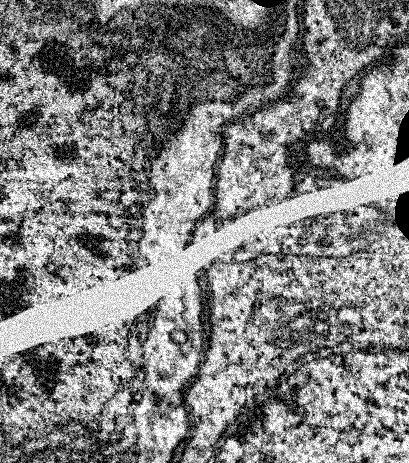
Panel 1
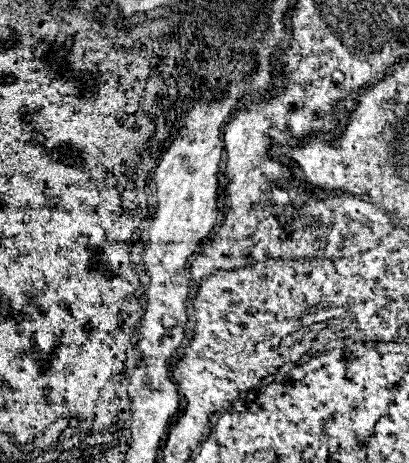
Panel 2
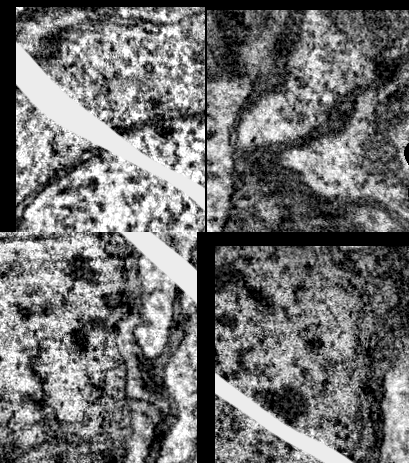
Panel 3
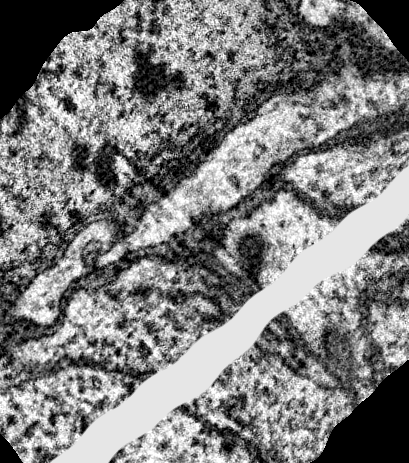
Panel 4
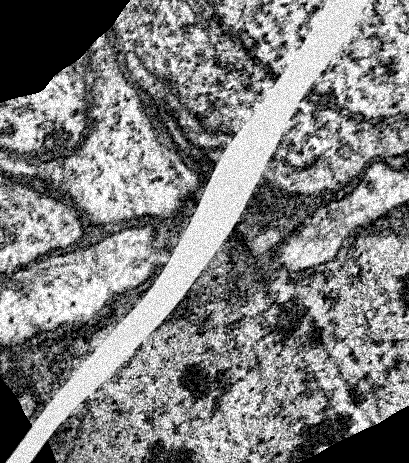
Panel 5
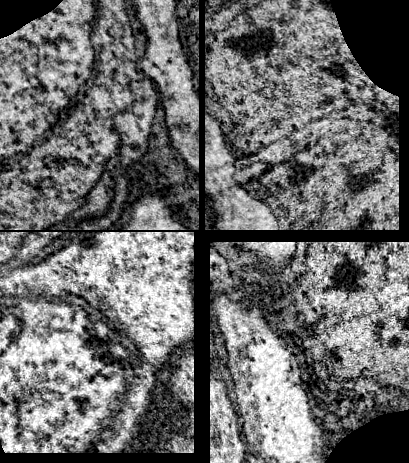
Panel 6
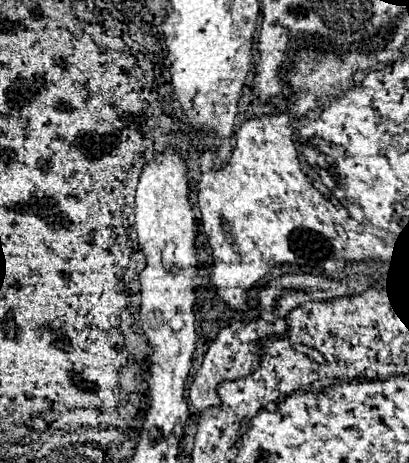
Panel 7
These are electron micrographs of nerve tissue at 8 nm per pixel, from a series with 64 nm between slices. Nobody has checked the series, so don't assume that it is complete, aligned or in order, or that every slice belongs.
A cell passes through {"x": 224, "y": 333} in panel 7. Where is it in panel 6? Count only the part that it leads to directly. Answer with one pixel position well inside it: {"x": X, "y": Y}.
{"x": 134, "y": 126}

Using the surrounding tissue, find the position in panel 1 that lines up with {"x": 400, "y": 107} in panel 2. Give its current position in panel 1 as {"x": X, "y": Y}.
{"x": 391, "y": 88}

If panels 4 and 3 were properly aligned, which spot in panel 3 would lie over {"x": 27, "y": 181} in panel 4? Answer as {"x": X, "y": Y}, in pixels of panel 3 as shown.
{"x": 37, "y": 333}

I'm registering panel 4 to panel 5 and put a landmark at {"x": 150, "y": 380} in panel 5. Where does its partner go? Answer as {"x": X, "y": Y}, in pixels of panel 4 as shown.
{"x": 217, "y": 65}

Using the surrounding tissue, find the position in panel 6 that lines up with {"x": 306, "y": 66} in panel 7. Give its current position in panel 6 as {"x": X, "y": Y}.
{"x": 176, "y": 421}

